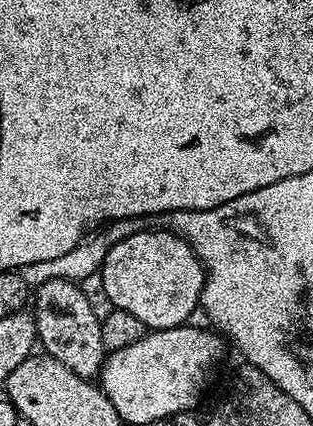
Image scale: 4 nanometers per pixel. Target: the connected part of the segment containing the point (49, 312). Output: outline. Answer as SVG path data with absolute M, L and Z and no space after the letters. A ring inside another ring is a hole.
M46 281L36 287L33 315L37 337L44 353L61 361L71 372L91 380L102 373L107 351L101 339L101 319L93 313L82 287L69 281ZM36 294L36 296L35 296Z

